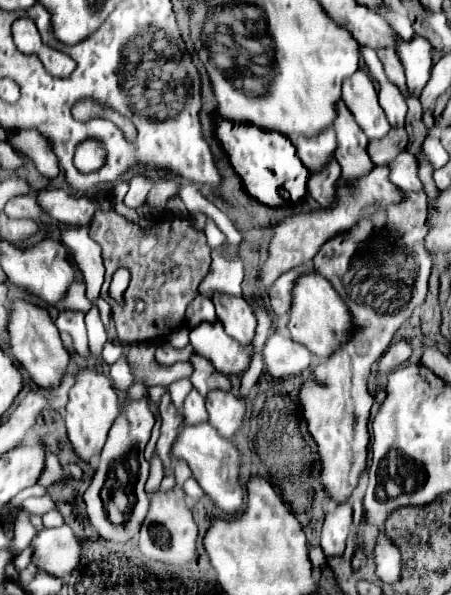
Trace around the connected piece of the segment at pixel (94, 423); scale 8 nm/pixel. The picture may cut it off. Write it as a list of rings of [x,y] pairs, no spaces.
[[[75,370],[75,384],[69,390],[69,402],[65,408],[65,424],[67,424],[67,436],[73,444],[75,454],[85,460],[85,462],[95,462],[95,458],[99,456],[105,440],[107,440],[107,432],[113,424],[113,420],[119,416],[121,412],[121,404],[117,400],[117,394],[111,386],[111,380],[103,374],[97,374],[93,370]]]

